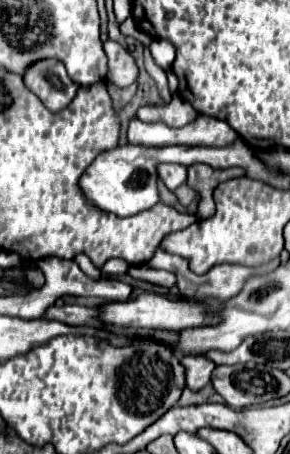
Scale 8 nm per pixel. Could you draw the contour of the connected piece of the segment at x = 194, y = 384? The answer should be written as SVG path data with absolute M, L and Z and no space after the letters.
M185 355L179 361L185 367L185 383L191 391L199 391L209 383L215 367L211 359L207 359L205 355Z

